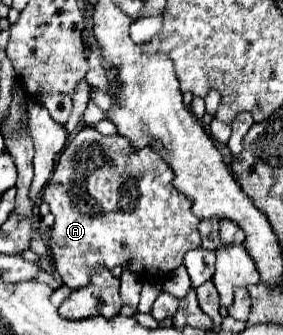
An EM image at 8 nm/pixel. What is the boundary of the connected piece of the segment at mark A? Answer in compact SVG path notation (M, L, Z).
M82 129L64 147L52 177L42 189L50 213L56 217L50 235L50 247L56 257L56 271L64 285L80 289L90 283L90 275L96 267L122 267L130 273L168 275L182 265L182 257L190 249L200 247L198 223L200 219L190 211L192 203L172 185L170 167L150 147L134 151L130 143L120 135L100 135L96 129Z

